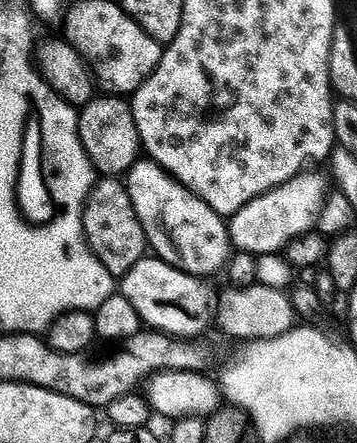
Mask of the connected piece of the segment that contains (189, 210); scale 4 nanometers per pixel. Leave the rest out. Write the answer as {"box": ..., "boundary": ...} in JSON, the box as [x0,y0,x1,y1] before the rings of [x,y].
{"box":[125,160,233,274],"boundary":[[[139,160],[125,174],[125,185],[129,196],[133,200],[133,208],[141,220],[141,228],[145,228],[147,245],[153,251],[154,257],[167,262],[173,268],[177,268],[186,274],[207,274],[217,270],[222,271],[228,265],[233,255],[231,244],[231,232],[224,215],[213,212],[205,200],[201,200],[193,192],[186,190],[184,186],[171,177],[162,166],[150,160]]]}

